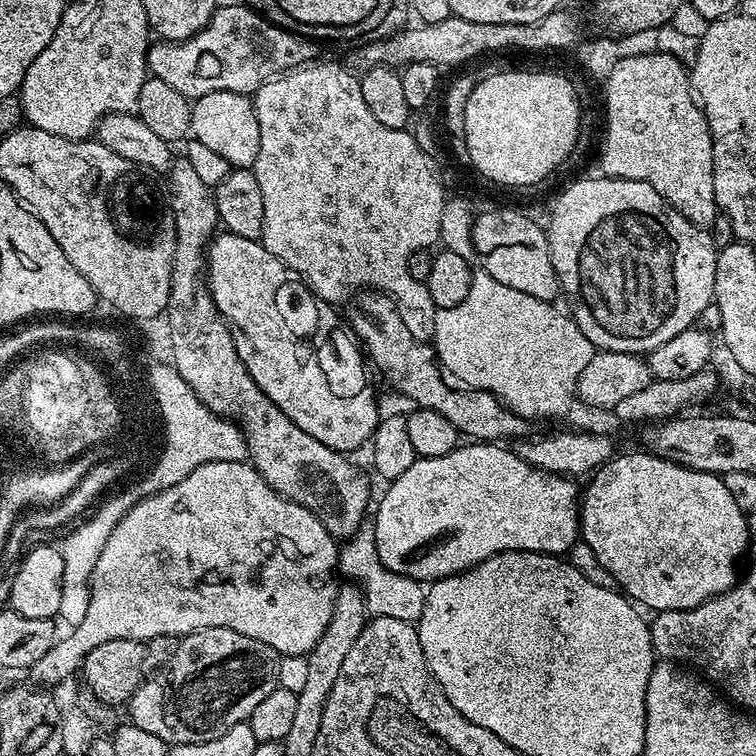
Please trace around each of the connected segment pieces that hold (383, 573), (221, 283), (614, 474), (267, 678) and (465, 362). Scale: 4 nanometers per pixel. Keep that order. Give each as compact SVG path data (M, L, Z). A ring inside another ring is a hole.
M361 526L348 544L339 549L338 572L345 581L351 582L364 595L364 607L369 617L385 616L402 618L413 622L419 621L426 606L426 588L421 581L411 580L402 574L394 574L384 567L376 553L376 539L367 527Z
M221 231L212 237L206 257L206 279L214 306L232 331L238 358L242 358L250 378L254 378L266 398L270 398L290 422L336 452L352 454L371 441L382 412L376 409L376 396L368 385L365 357L358 344L356 349L355 342L340 329L333 305L318 299L296 272L274 258L259 240L247 240L232 232Z
M637 450L628 452L625 456L613 455L612 459L601 464L595 472L591 473L588 485L583 485L582 499L580 500L580 536L582 543L594 550L594 558L610 570L610 574L616 579L616 588L623 592L629 600L645 609L652 608L653 613L669 612L670 610L690 610L703 602L730 590L738 579L736 563L741 563L742 557L747 553L749 546L748 518L745 509L740 507L740 502L730 490L726 490L723 479L714 472L699 472L693 468L687 468L684 464L676 464L672 460L664 460L661 456L653 456L650 452Z
M200 628L183 637L170 659L140 681L138 690L134 690L128 700L126 711L132 715L129 716L131 723L142 726L142 730L162 738L170 746L210 742L226 734L230 726L245 723L254 706L277 688L276 660L278 653L273 648L246 638L246 634L238 634L238 630Z
M482 270L473 271L470 294L466 294L465 300L458 302L458 306L436 309L431 339L436 359L449 377L457 376L461 385L494 394L523 420L535 422L564 416L572 400L574 404L577 399L576 384L582 370L586 370L597 349L571 315L567 311L559 312L556 306L547 300L530 298L522 290L510 290L510 286L502 286L498 278L490 278Z

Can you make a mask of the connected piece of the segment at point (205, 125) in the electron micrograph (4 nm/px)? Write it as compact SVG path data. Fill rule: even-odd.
M215 92L198 98L192 104L191 135L202 146L226 158L232 168L252 168L258 158L258 118L255 103L237 92Z

